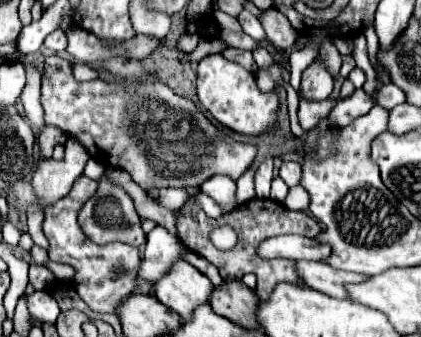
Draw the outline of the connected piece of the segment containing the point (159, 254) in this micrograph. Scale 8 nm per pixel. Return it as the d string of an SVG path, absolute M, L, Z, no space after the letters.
M156 226L150 232L150 242L146 242L142 264L138 266L138 278L144 280L158 280L162 278L170 266L180 260L180 246L178 240L168 234L162 226Z

